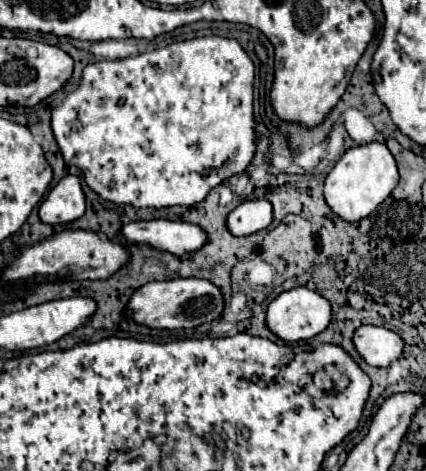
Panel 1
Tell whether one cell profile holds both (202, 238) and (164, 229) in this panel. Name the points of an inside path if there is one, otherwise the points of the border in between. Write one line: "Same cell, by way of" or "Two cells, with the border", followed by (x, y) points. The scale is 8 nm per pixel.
Same cell, by way of (182, 242)

